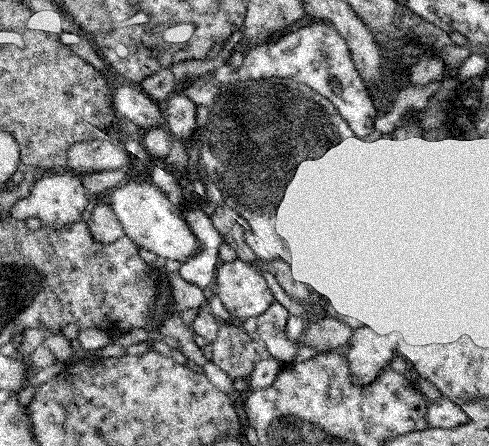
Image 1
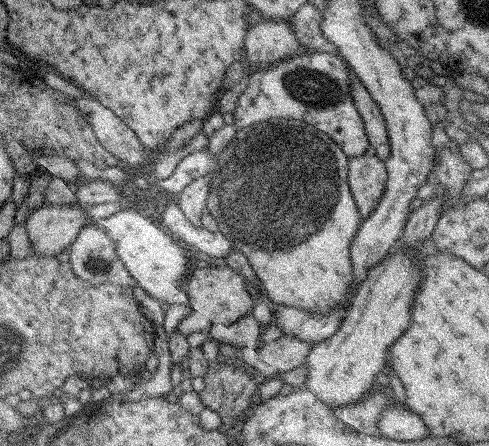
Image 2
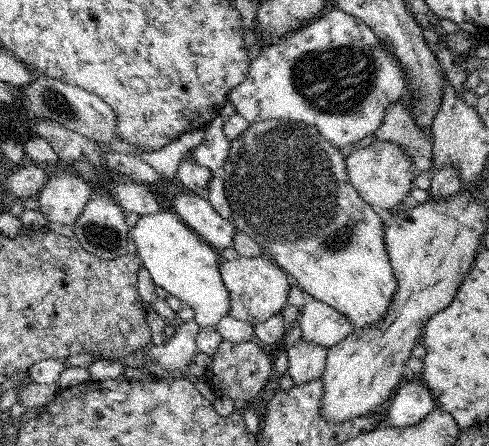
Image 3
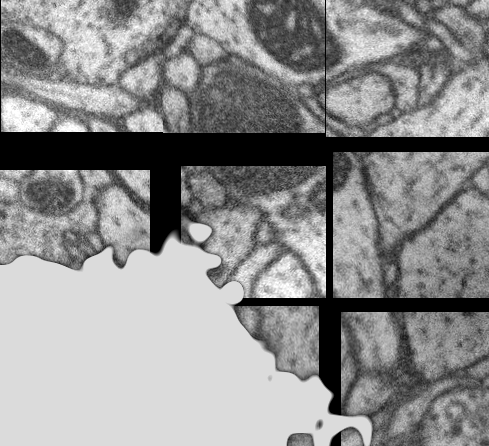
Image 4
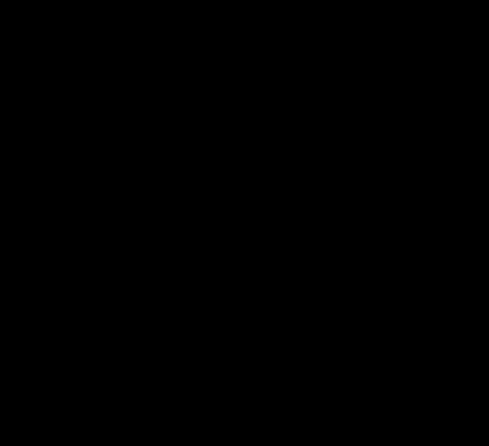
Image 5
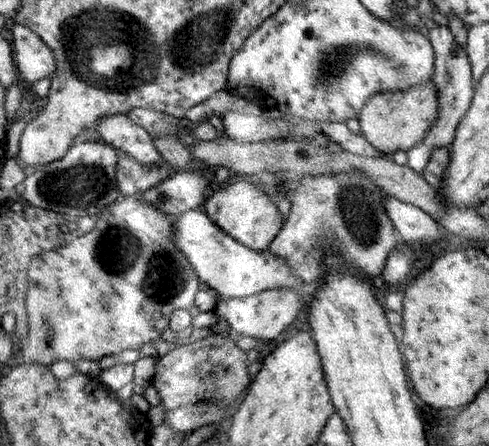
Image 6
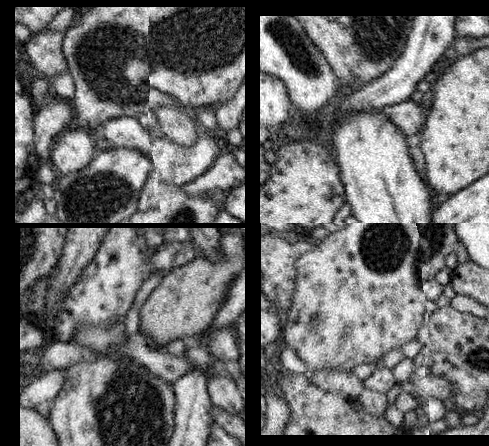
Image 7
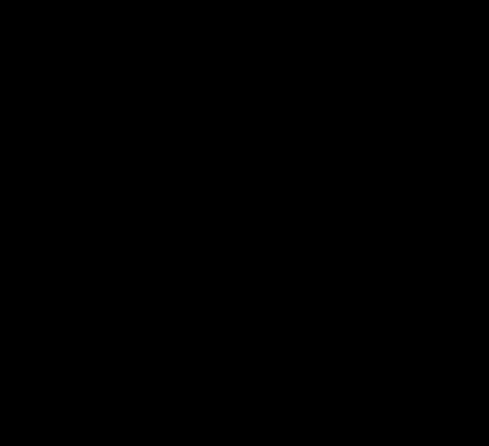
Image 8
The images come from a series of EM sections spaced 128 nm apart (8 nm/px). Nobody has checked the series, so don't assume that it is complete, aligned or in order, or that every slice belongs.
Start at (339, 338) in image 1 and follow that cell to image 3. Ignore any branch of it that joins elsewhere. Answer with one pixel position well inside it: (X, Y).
(306, 362)

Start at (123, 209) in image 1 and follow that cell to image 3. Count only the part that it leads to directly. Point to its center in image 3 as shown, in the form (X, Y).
(177, 260)

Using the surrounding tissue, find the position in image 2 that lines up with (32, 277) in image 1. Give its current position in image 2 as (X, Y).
(25, 328)

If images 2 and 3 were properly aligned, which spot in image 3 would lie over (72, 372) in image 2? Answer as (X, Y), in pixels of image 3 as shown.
(62, 349)

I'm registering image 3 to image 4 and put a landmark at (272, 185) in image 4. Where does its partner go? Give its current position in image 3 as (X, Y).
(287, 226)

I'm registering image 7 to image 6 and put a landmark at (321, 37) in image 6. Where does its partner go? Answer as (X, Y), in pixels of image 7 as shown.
(107, 261)

